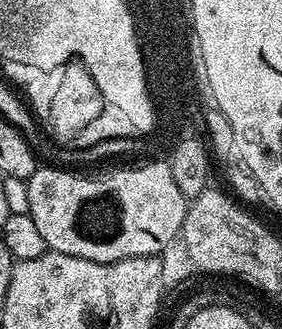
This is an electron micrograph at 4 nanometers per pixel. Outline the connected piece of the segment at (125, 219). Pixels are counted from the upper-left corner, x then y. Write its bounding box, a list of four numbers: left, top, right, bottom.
[26,161,189,262]

